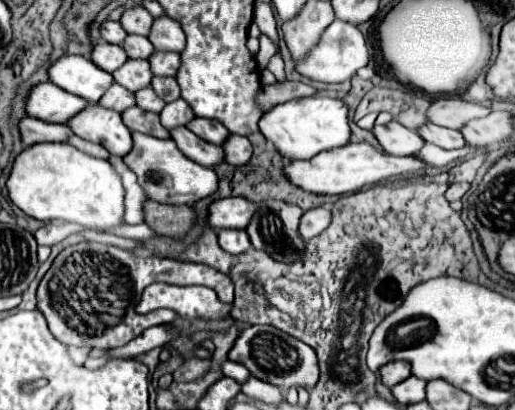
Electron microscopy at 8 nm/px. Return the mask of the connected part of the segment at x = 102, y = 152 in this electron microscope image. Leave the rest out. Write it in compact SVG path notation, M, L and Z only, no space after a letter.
M71 137L69 143L71 143L73 147L77 147L77 149L81 149L81 151L87 153L87 155L93 155L93 157L99 157L99 159L109 159L109 157L111 157L111 153L109 153L105 147L101 147L101 145L97 145L97 143L89 143L89 141L81 139L81 137Z

